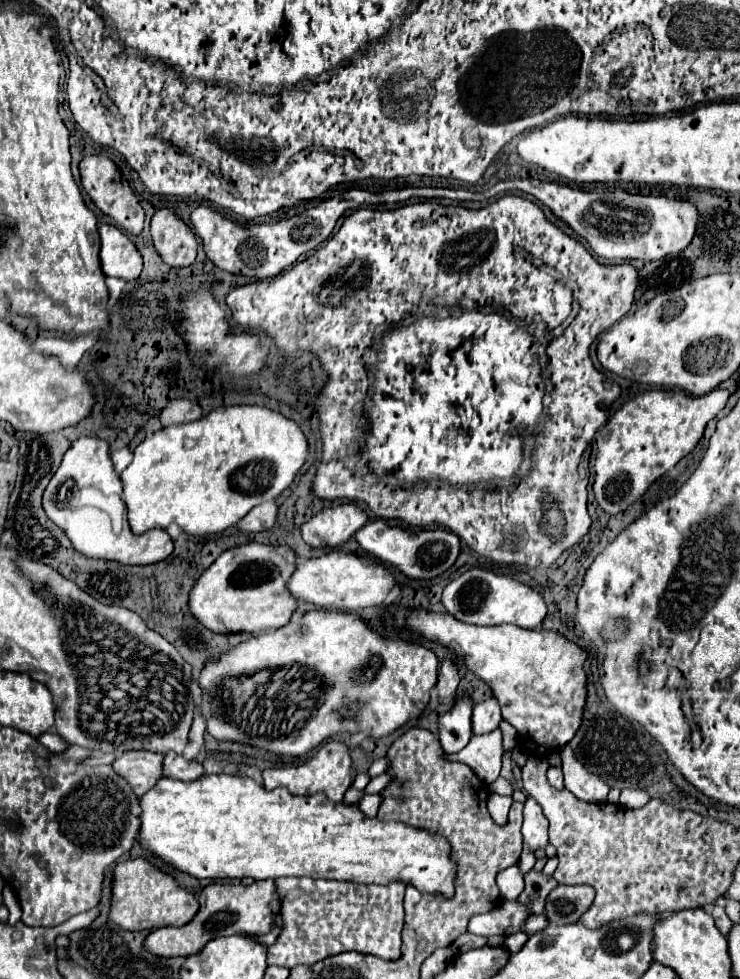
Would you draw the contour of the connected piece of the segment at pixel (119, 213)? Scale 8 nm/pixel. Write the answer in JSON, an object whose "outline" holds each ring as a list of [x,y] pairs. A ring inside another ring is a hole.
{"outline":[[[84,156],[84,160],[80,162],[78,170],[80,170],[82,188],[92,198],[92,202],[96,204],[96,208],[102,214],[110,216],[124,232],[128,232],[128,234],[140,234],[142,226],[144,226],[144,210],[142,210],[138,198],[136,198],[136,194],[128,186],[128,182],[118,172],[116,164],[110,158],[106,158],[106,156]]]}

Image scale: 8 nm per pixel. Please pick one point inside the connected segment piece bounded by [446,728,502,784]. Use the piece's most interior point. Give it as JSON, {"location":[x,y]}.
{"location":[483,753]}

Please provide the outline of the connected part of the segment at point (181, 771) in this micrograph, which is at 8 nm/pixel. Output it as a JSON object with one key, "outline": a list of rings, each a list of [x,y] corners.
{"outline":[[[168,752],[164,758],[164,776],[178,780],[198,780],[204,774],[200,762],[186,760],[176,752]]]}

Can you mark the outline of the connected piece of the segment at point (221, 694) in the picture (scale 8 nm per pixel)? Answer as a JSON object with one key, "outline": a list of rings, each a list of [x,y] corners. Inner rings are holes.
{"outline":[[[314,610],[304,614],[298,624],[290,622],[274,632],[258,634],[208,662],[200,674],[202,714],[208,732],[220,742],[232,740],[276,754],[302,756],[322,744],[328,736],[340,732],[366,732],[374,738],[392,734],[408,720],[422,714],[430,700],[430,690],[436,684],[436,676],[438,658],[420,642],[382,638],[356,614]],[[250,682],[254,682],[256,688],[246,696],[244,690],[250,688]]]}

